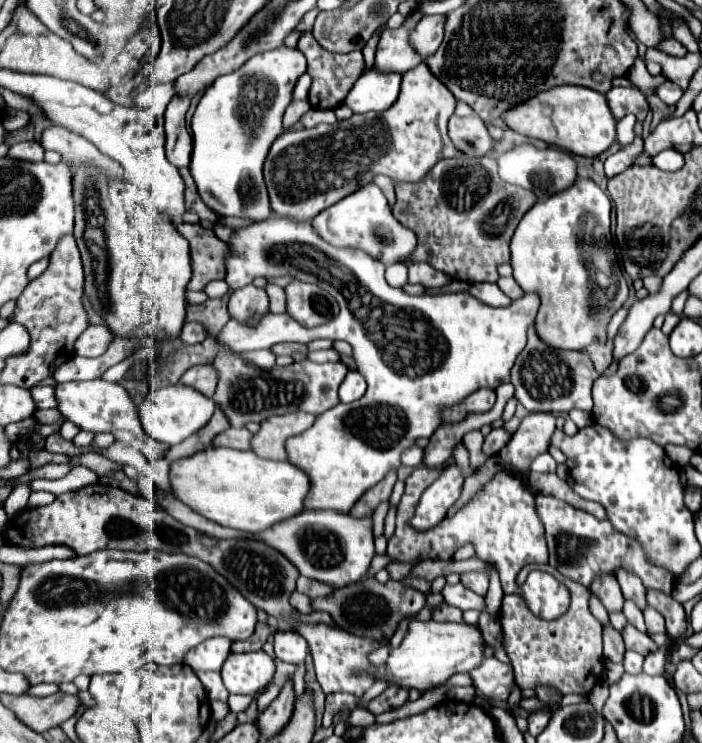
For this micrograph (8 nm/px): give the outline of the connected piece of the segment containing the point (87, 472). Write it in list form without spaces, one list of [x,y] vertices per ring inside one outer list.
[[[79,465],[79,467],[73,467],[63,479],[57,479],[57,481],[39,479],[39,481],[32,481],[30,487],[32,491],[51,491],[55,495],[61,495],[67,491],[75,491],[75,489],[93,485],[97,481],[99,481],[99,477],[91,469]]]

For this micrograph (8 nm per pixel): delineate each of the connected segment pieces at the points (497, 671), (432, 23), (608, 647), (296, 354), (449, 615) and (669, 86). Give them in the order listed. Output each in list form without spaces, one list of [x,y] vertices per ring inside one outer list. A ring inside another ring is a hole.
[[[489,657],[483,661],[481,667],[473,669],[469,673],[473,677],[475,687],[485,695],[485,697],[495,697],[505,701],[515,685],[515,675],[509,663],[501,663],[495,657]]]
[[[427,15],[417,23],[417,29],[411,33],[413,47],[423,55],[435,53],[443,41],[445,33],[445,15]]]
[[[607,627],[603,631],[603,643],[605,643],[605,659],[613,661],[613,663],[623,663],[625,645],[623,645],[621,633],[613,627]]]
[[[281,343],[271,347],[273,355],[291,355],[295,361],[305,361],[307,357],[307,347],[303,343]]]
[[[445,601],[437,609],[433,609],[431,619],[435,619],[435,621],[463,621],[461,619],[461,611],[457,607],[447,605]]]
[[[667,81],[667,83],[663,83],[663,85],[657,87],[657,97],[663,103],[667,103],[667,105],[677,105],[677,101],[681,99],[681,95],[683,95],[681,87],[679,85],[673,85],[671,81]]]

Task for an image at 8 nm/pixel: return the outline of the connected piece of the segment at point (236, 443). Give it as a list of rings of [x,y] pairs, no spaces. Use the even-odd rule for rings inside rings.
[[[229,427],[217,439],[213,439],[213,445],[231,449],[249,449],[249,435],[251,433],[245,427]]]

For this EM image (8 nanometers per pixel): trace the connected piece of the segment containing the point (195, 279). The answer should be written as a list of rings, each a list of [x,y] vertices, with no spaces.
[[[181,223],[181,235],[189,241],[189,255],[191,255],[191,281],[187,289],[201,291],[209,281],[213,279],[223,279],[225,277],[225,257],[227,253],[227,243],[217,239],[213,229],[203,229],[199,223]]]

